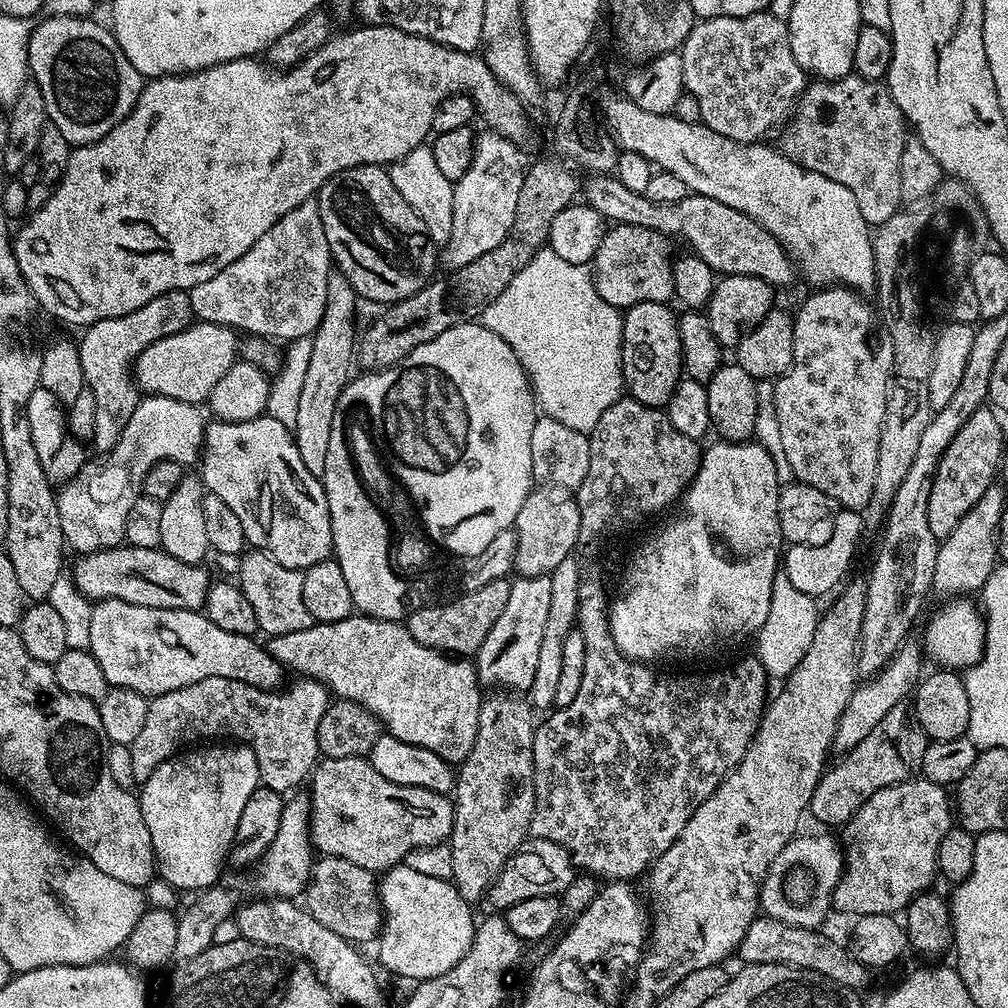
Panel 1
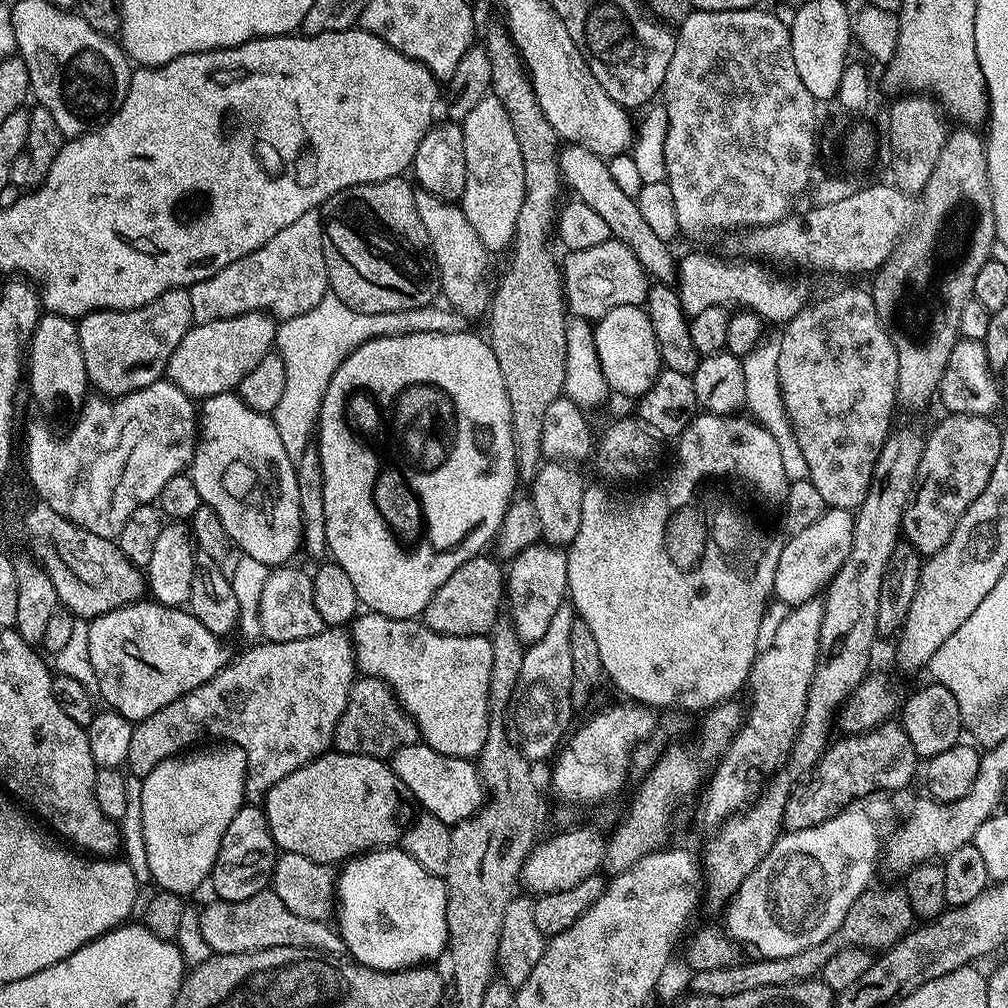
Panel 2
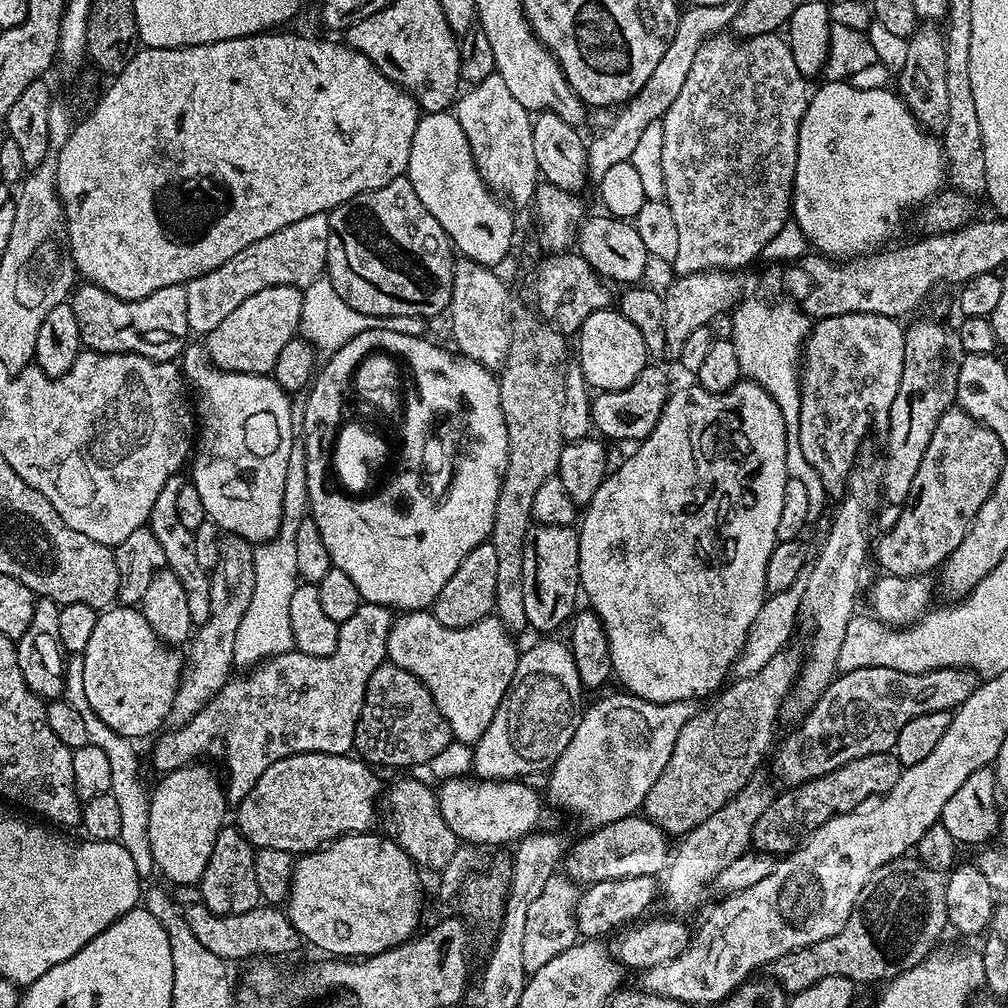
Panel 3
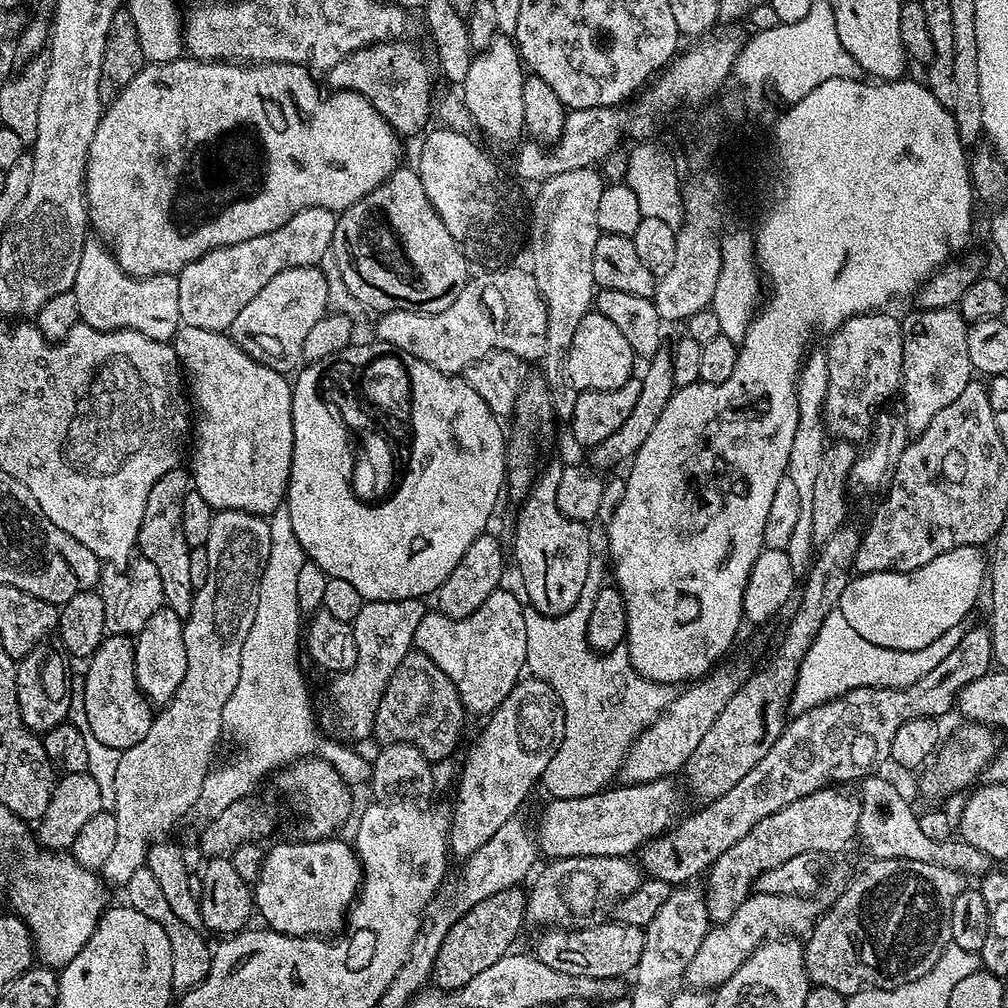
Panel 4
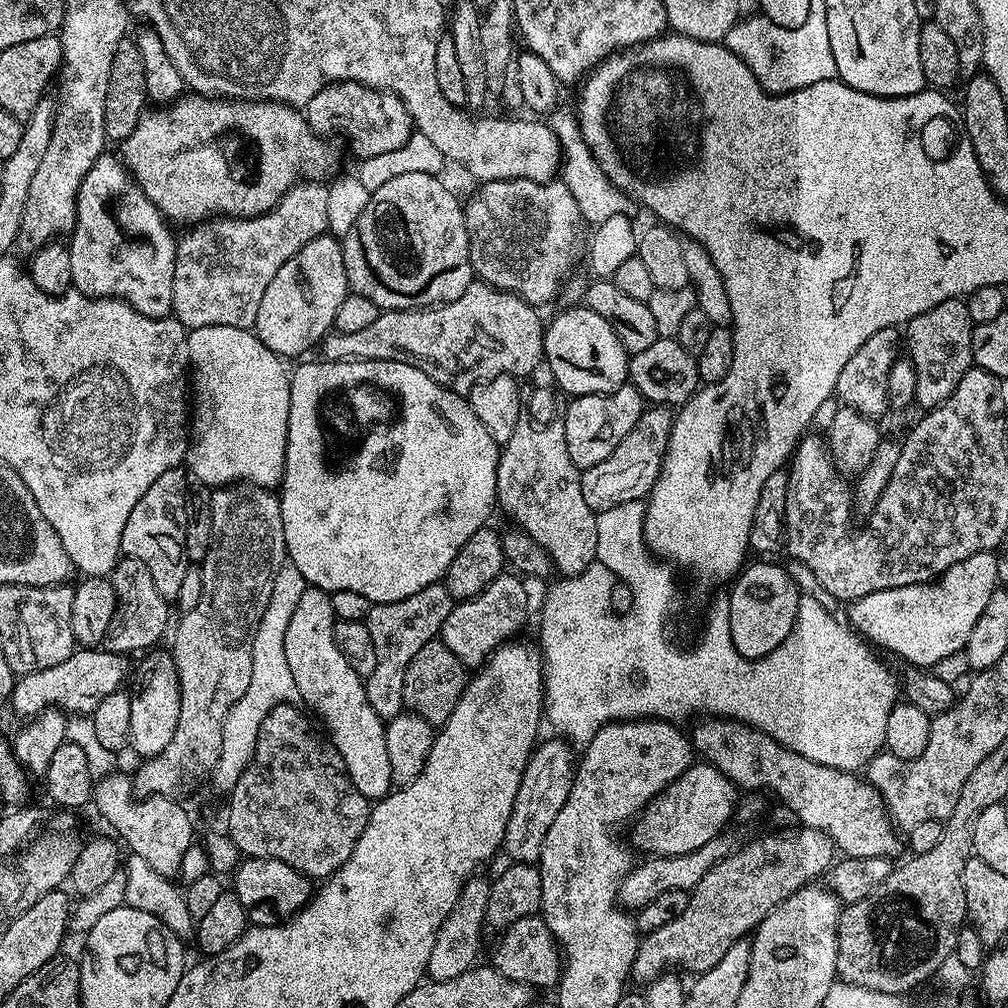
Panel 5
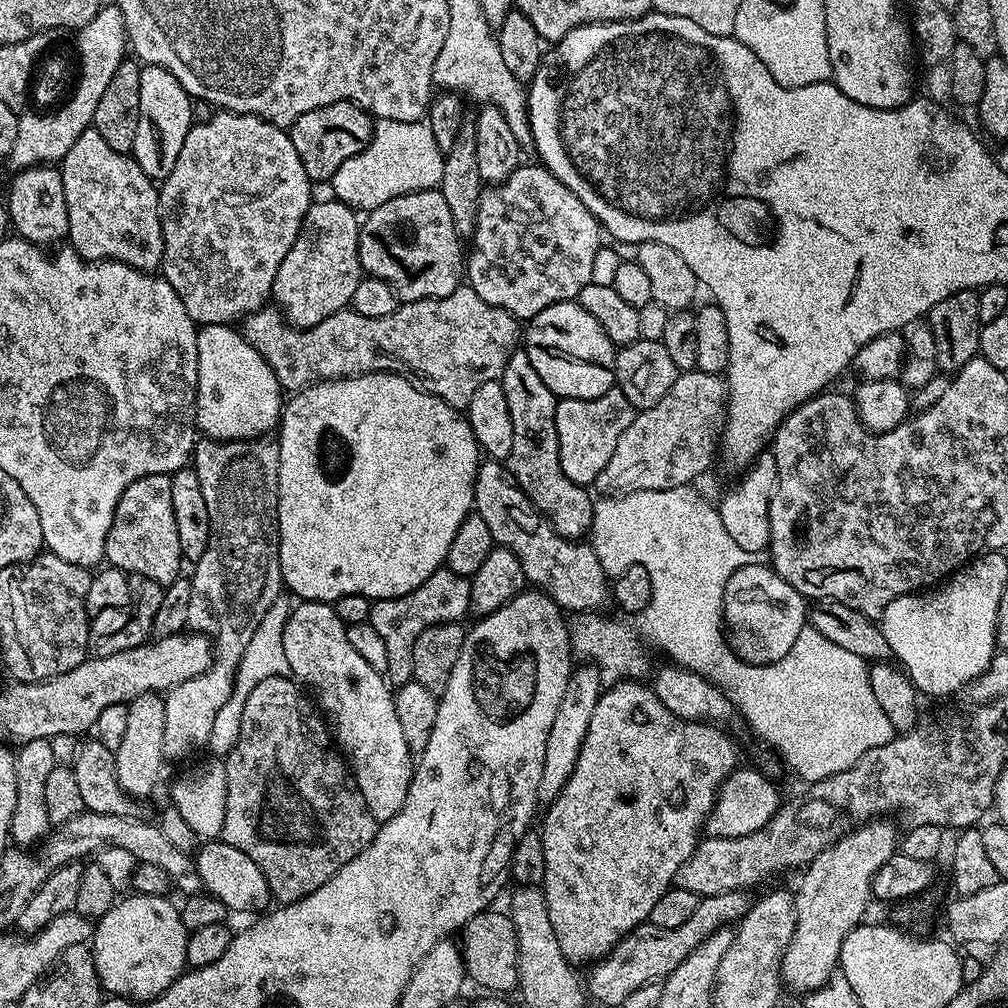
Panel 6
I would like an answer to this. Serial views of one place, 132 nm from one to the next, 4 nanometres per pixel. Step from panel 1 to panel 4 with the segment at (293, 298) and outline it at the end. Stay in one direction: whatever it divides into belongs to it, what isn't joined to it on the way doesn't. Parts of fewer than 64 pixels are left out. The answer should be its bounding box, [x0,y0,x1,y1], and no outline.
[176,208,337,333]

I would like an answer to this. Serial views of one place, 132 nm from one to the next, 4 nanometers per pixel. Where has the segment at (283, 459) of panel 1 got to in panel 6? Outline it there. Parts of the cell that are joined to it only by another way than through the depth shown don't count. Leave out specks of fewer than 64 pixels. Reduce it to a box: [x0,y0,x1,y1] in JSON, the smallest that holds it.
[196,324,282,440]

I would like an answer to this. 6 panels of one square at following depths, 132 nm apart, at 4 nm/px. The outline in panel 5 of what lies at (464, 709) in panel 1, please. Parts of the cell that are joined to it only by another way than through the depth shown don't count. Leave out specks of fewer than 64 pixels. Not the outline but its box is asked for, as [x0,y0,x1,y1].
[438,570,528,666]

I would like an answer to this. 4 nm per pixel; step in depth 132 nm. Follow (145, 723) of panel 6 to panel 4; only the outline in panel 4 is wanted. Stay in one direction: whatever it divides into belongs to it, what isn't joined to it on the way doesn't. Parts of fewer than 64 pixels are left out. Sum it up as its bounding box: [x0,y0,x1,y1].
[134,606,186,706]

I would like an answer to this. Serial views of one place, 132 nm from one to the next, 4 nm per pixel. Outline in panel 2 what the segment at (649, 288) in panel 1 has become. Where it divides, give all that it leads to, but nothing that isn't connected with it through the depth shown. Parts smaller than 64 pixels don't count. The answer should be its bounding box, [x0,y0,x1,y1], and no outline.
[562,238,650,320]

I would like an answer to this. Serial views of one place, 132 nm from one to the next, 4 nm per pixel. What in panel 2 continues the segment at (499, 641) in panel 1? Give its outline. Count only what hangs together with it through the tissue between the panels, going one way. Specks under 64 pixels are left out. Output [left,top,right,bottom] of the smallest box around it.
[506,542,568,645]

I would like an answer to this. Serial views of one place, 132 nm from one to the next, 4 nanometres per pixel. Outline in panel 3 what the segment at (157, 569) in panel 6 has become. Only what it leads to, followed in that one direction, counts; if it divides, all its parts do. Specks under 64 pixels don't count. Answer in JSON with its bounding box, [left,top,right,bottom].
[147,474,210,626]

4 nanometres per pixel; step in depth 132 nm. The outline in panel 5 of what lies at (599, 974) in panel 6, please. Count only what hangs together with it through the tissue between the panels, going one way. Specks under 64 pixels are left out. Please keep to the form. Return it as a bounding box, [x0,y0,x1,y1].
[631,827,834,986]

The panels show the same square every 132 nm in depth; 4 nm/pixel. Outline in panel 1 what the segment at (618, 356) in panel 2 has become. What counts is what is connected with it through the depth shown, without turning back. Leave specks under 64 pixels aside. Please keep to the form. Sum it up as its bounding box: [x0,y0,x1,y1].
[622,302,684,409]

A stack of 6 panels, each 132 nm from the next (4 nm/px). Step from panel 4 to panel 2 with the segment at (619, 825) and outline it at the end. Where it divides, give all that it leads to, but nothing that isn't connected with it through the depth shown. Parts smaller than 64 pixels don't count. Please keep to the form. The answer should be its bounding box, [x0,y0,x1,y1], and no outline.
[390,742,486,826]

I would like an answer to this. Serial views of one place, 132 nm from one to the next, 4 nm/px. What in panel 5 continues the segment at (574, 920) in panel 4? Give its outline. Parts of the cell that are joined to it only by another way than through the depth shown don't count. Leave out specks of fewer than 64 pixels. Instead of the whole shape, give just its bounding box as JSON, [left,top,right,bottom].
[619,834,738,910]

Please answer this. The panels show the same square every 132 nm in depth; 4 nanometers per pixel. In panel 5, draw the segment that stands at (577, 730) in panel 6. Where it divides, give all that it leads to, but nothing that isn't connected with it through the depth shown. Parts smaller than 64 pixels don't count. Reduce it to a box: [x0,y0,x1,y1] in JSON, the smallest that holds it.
[502,738,574,864]

